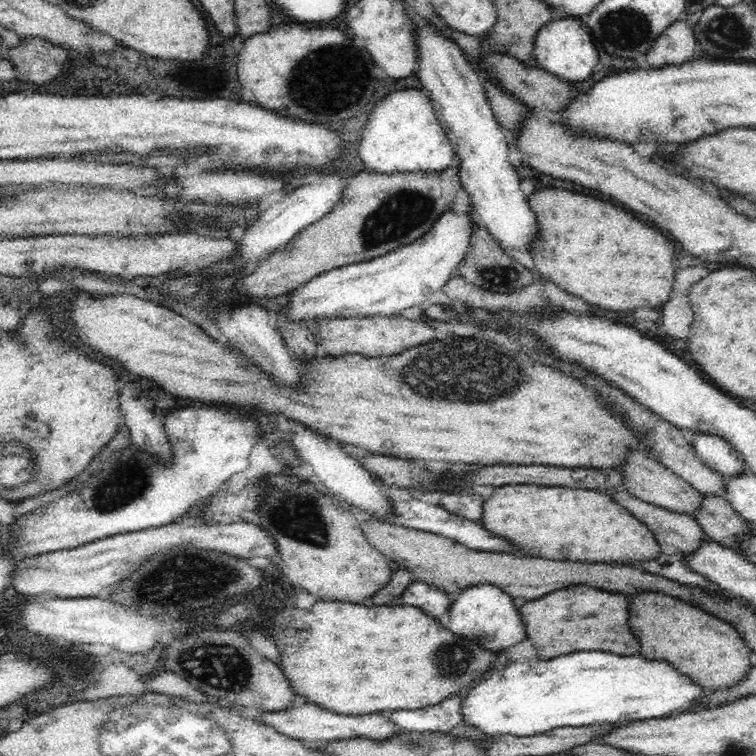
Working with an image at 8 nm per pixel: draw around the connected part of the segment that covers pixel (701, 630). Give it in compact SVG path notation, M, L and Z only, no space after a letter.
M638 590L630 596L634 596L630 600L630 626L640 640L643 658L669 660L678 672L696 679L710 692L738 684L753 668L749 646L725 620L664 591Z

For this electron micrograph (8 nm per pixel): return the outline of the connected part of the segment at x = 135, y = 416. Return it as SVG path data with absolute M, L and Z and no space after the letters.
M120 391L118 394L123 421L129 428L133 446L142 447L166 459L166 466L169 466L170 448L167 444L166 431L154 415L152 408L140 398L130 398Z

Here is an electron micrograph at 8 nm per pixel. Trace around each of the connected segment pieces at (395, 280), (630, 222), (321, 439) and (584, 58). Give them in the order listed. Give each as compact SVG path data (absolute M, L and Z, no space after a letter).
M449 208L441 214L432 229L420 240L402 245L393 250L393 253L384 254L370 261L329 270L293 290L288 295L290 297L289 314L292 314L293 318L301 318L302 322L310 321L313 324L316 318L322 318L323 315L388 315L391 311L400 311L419 305L454 276L454 270L458 269L460 260L467 254L467 244L471 238L473 224L468 213L452 212L452 208Z
M544 188L532 194L528 203L537 224L537 235L530 244L530 253L544 280L553 282L576 298L582 298L591 306L616 313L630 314L636 308L658 308L670 298L677 272L674 270L674 254L678 252L674 250L677 245L664 232L642 224L614 204L568 190Z
M288 419L290 425L290 434L292 434L292 446L295 448L297 456L301 462L310 464L316 476L326 486L327 490L340 500L344 499L353 506L358 506L363 512L368 513L368 519L381 519L382 522L388 522L388 517L384 517L389 509L387 502L388 493L385 486L374 481L374 477L366 472L362 465L350 458L345 444L339 444L336 448L328 445L328 435L322 435L318 431L303 425L302 423Z
M564 18L552 20L543 26L537 34L534 43L533 58L537 60L540 69L547 70L555 77L566 81L580 82L590 78L592 70L598 64L599 56L596 52L596 43L593 34L584 28L578 18Z

